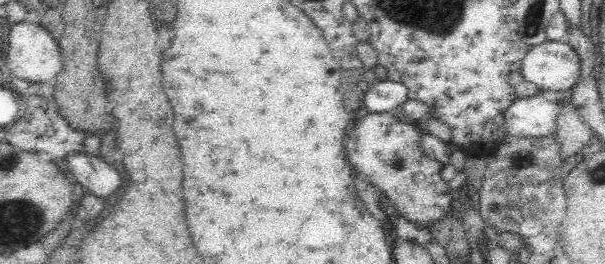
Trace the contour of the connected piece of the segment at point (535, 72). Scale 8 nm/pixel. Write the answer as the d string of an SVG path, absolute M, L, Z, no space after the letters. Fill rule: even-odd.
M546 41L527 50L519 71L540 92L563 92L579 80L579 65L580 58L567 41Z

